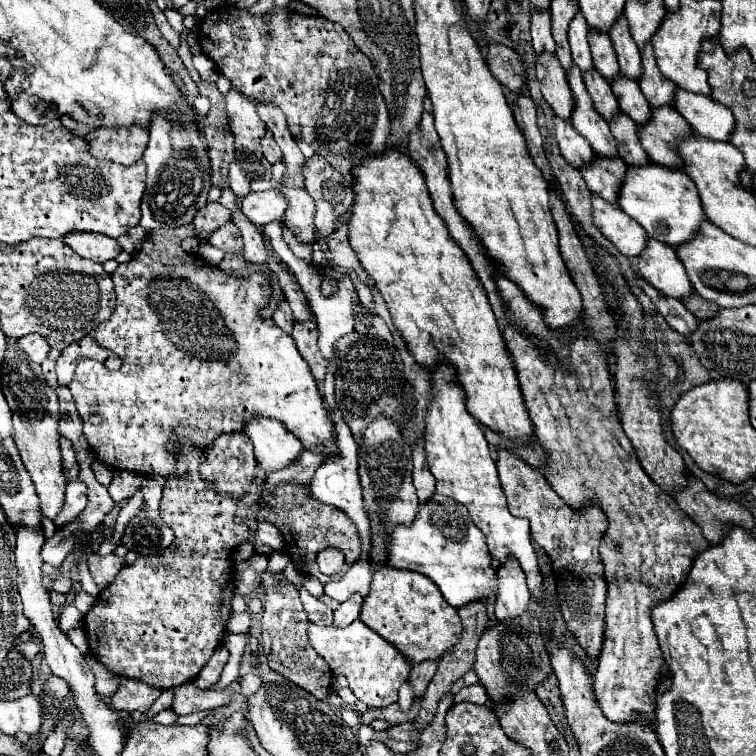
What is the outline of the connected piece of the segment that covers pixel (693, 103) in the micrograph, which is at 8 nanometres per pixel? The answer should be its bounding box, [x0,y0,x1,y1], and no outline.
[675,90,735,140]

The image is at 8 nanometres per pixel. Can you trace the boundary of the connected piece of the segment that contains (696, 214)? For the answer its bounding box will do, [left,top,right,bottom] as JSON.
[617,162,705,246]

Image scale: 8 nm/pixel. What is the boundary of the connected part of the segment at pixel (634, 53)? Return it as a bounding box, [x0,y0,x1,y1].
[611,14,641,80]

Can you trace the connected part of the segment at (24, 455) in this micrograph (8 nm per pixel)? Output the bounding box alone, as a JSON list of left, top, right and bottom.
[1,340,67,518]

